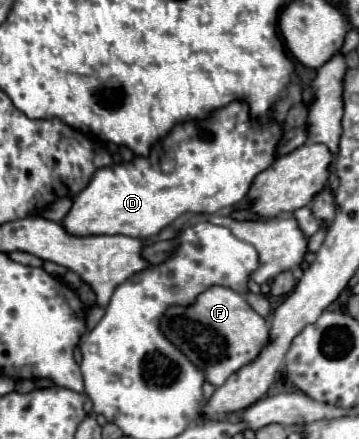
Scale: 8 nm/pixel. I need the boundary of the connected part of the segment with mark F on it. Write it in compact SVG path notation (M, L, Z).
M224 285L208 287L190 305L168 307L160 319L160 331L178 351L204 371L206 381L214 387L220 387L242 365L250 363L268 343L266 319L252 311L240 293Z

